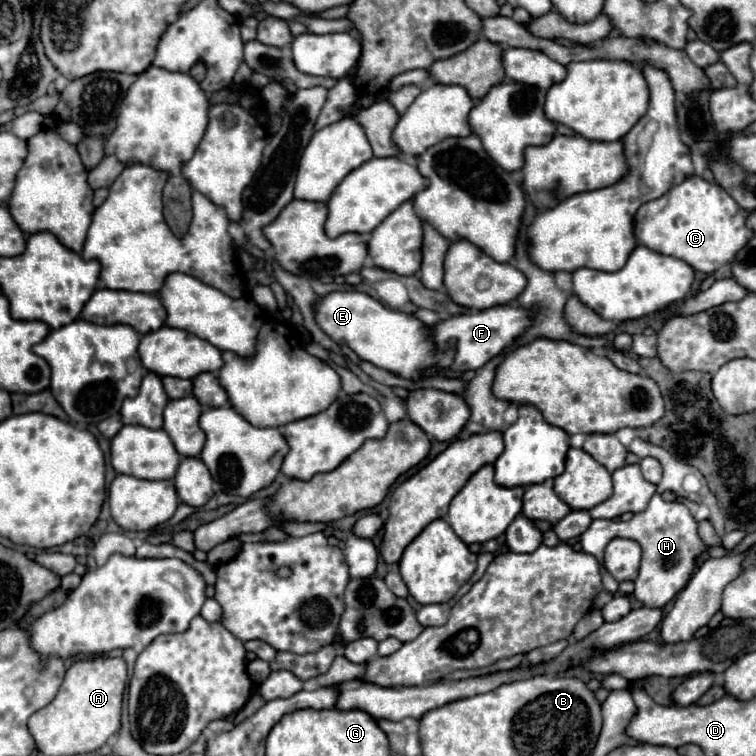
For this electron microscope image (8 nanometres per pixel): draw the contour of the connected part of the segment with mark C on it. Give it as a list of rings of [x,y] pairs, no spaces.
[[[691,176],[637,210],[635,238],[655,252],[685,260],[697,272],[713,274],[717,268],[731,264],[733,256],[745,246],[745,240],[753,236],[745,224],[745,216],[749,216],[749,212],[745,212],[745,208],[741,208],[721,186]]]

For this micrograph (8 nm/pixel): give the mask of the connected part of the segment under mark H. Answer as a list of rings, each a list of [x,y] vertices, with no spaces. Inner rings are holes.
[[[659,494],[649,500],[647,510],[633,514],[629,522],[621,520],[593,520],[591,526],[581,534],[581,550],[595,556],[601,565],[602,584],[606,591],[615,594],[618,582],[603,566],[603,550],[613,538],[631,538],[639,542],[643,555],[639,567],[639,576],[635,580],[635,598],[649,608],[663,608],[669,604],[689,582],[695,570],[695,558],[705,552],[705,544],[697,536],[697,522],[691,518],[689,510],[681,502],[665,502]]]

